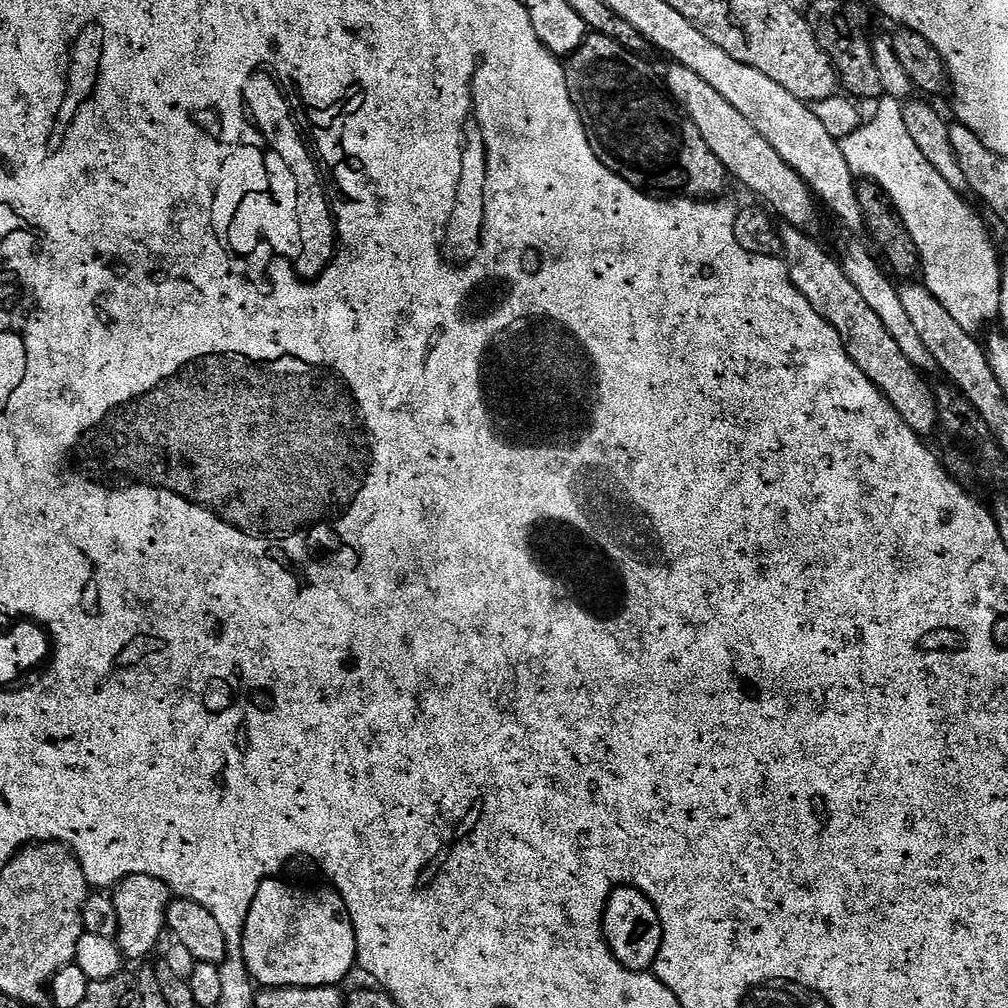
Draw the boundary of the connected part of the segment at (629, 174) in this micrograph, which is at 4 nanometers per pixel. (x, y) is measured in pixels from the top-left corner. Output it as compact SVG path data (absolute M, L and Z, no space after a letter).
M592 32L582 42L582 46L571 56L567 57L564 64L564 73L566 74L566 86L570 90L570 98L574 102L574 106L579 110L580 117L584 123L584 129L588 131L588 137L592 143L592 148L598 154L600 161L607 166L611 172L618 174L626 182L630 182L634 187L639 188L641 192L649 194L663 194L668 198L683 198L685 200L711 200L720 198L725 195L724 187L730 184L730 173L724 169L722 162L718 162L718 158L714 154L714 150L710 150L710 146L706 146L706 138L702 138L702 134L698 130L698 126L694 126L694 122L690 119L687 112L672 99L667 91L652 92L652 88L661 87L662 80L656 77L656 72L640 57L635 51L629 50L626 46L619 44L615 38L606 38L602 34Z

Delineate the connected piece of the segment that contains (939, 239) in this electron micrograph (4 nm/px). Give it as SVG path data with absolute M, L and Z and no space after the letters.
M884 98L875 108L876 116L870 117L868 124L861 123L854 134L840 140L842 154L853 176L873 180L890 194L901 222L910 230L910 238L914 238L920 251L924 287L950 310L954 322L958 322L962 330L980 334L991 320L999 317L1002 260L996 257L992 236L984 229L983 218L918 150L917 143L906 130L904 104Z

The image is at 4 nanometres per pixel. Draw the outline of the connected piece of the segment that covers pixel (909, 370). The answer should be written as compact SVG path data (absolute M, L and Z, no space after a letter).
M785 223L780 230L780 237L784 243L783 259L788 265L788 273L798 286L798 290L818 310L834 330L842 338L850 358L870 378L880 392L884 393L890 403L902 414L902 422L910 426L922 438L927 437L927 432L935 433L940 423L940 411L936 405L936 392L927 384L925 373L915 368L902 354L898 342L890 338L886 326L882 326L882 318L874 314L866 298L858 294L858 286L850 282L850 278L844 273L844 265L836 260L816 241L815 235L798 230L794 226Z

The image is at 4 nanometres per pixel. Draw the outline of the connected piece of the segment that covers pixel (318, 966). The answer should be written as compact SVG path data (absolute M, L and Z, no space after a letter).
M269 878L258 886L250 914L244 923L244 961L248 973L257 985L265 988L282 986L302 986L303 988L321 988L322 986L343 985L343 980L351 974L356 962L356 935L346 902L335 890L311 892L308 888L295 888L287 884L284 878Z

